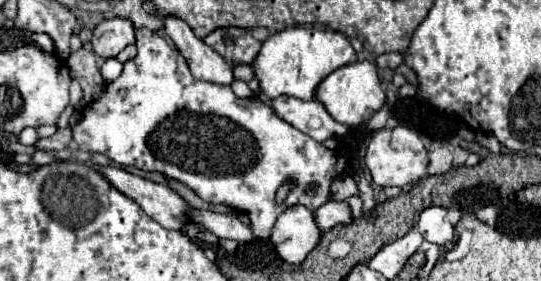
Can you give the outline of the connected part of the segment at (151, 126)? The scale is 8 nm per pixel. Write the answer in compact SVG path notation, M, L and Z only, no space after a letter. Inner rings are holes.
M137 28L135 36L137 56L125 62L121 76L109 82L103 88L99 100L93 100L83 110L81 120L71 126L73 140L77 142L79 150L105 154L121 166L135 166L145 172L161 172L167 178L175 178L177 182L193 188L205 202L227 204L239 212L247 212L251 224L255 226L255 236L259 238L269 238L273 222L285 208L301 204L317 210L329 200L329 186L333 178L341 174L333 150L281 120L257 96L241 100L229 86L217 86L193 78L181 52L169 46L163 36L147 28ZM287 178L295 178L297 188L283 204L277 204L275 192ZM309 186L315 186L315 190L309 192Z

